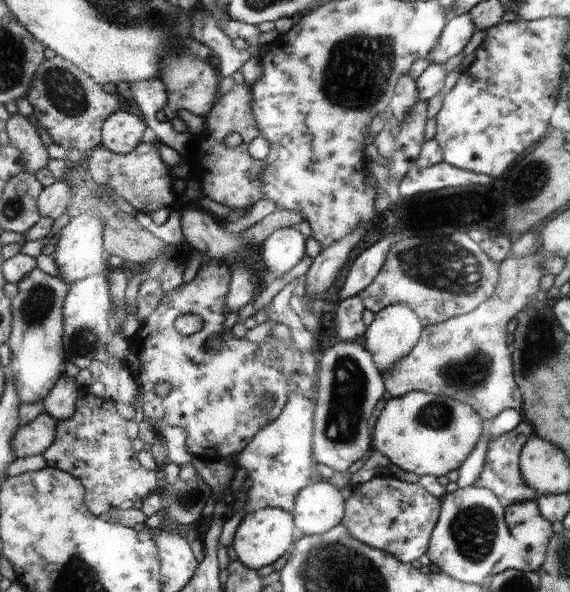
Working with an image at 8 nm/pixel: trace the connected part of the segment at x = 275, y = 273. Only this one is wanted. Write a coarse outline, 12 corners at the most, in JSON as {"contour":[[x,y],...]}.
{"contour":[[295,227],[274,230],[261,245],[270,278],[281,278],[304,257]]}

